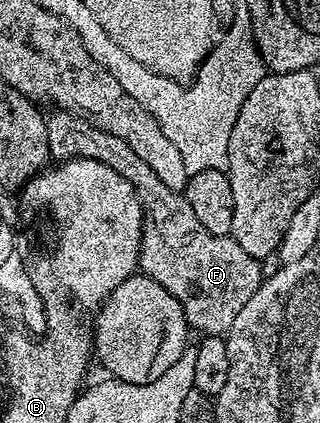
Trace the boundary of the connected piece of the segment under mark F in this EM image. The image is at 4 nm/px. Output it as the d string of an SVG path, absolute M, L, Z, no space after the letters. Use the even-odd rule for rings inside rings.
M52 110L52 115L46 116L47 120L47 140L51 149L51 158L55 161L66 161L68 159L92 159L101 161L109 165L125 181L129 181L135 187L135 195L139 199L139 205L145 212L146 222L143 224L143 238L139 240L139 265L138 270L144 275L148 275L157 285L161 285L177 301L183 310L183 316L187 319L188 328L195 327L204 336L217 335L226 332L237 313L241 313L243 306L257 293L261 282L259 275L260 260L254 259L245 249L241 249L238 238L231 235L209 235L198 233L194 235L191 230L196 230L199 218L197 213L189 205L189 201L182 194L173 193L165 181L121 137L117 137L108 131L102 131L100 127L94 127L87 120L78 117L72 117L70 114L61 110Z

